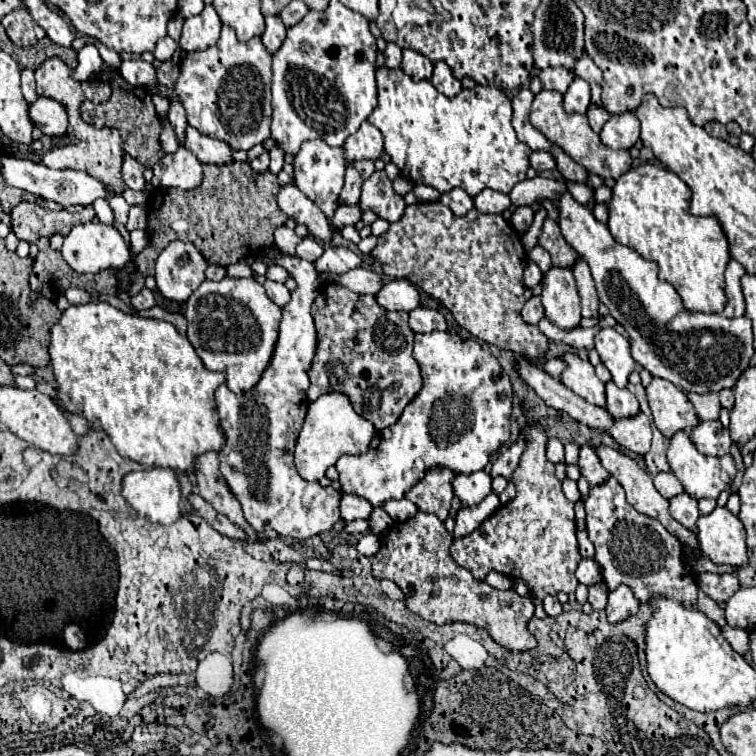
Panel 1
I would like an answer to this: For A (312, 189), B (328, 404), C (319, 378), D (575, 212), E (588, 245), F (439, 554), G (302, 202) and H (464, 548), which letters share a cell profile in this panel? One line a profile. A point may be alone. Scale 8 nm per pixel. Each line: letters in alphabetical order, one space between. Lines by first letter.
A
B
C
D E
F
G
H

